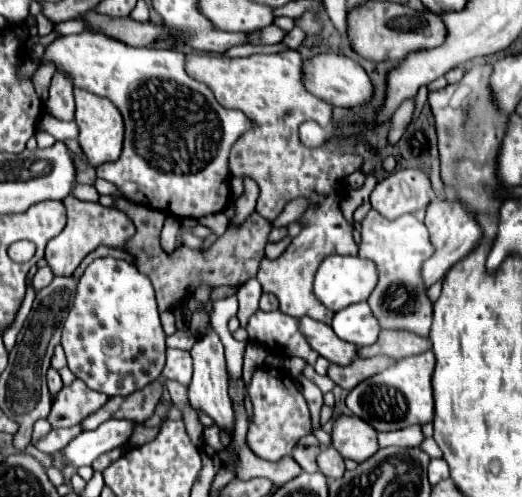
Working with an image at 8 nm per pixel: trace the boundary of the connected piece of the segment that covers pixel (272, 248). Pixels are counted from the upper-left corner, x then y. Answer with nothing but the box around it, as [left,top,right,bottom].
[265,236,291,258]

